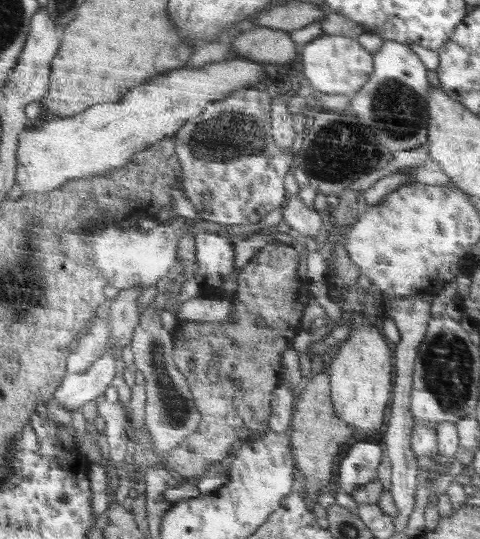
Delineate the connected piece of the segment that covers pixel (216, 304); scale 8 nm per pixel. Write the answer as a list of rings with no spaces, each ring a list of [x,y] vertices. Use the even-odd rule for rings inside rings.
[[[197,295],[184,300],[177,311],[177,326],[183,321],[222,322],[225,324],[231,318],[232,304],[218,297],[202,297]]]

